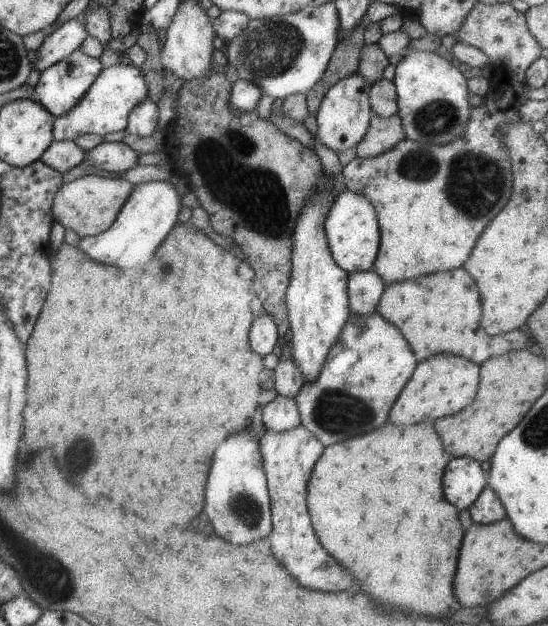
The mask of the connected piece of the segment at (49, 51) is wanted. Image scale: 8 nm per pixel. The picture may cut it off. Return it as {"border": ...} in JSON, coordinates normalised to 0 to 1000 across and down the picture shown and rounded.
{"border":[[[144,29],[124,32],[78,62],[75,73],[64,81],[66,94],[55,102],[57,112],[75,115],[109,97],[119,88],[142,78],[157,59],[161,56]]]}

